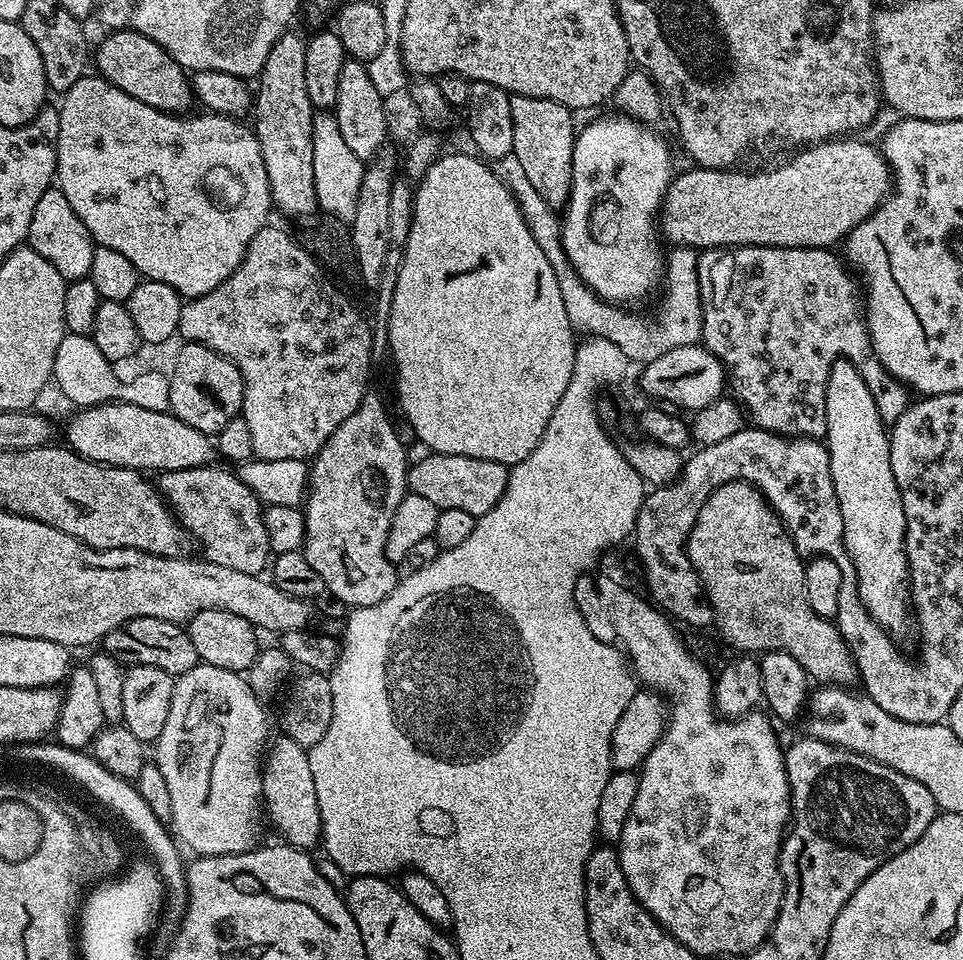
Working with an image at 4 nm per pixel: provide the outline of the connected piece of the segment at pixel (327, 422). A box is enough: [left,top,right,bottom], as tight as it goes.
[178,226,374,461]

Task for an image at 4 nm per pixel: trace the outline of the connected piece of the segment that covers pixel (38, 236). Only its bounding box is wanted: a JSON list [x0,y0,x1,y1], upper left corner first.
[26,186,96,282]

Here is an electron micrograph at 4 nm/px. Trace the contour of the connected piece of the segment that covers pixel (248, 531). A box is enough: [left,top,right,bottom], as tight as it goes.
[158,464,270,575]

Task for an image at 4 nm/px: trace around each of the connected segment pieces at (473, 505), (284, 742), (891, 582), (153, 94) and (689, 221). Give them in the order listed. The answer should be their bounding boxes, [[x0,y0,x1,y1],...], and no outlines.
[[408,454,509,518],[262,734,321,849],[824,359,910,634],[94,30,193,114],[658,138,890,250]]

